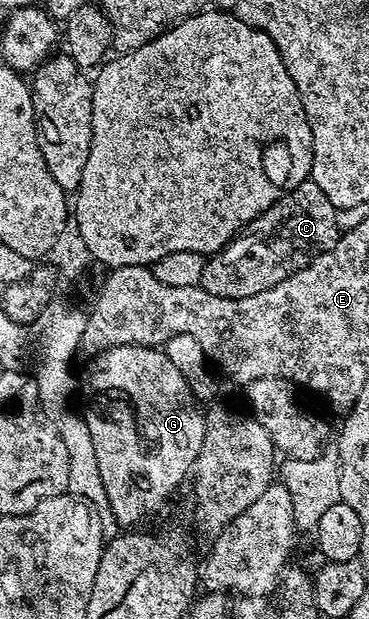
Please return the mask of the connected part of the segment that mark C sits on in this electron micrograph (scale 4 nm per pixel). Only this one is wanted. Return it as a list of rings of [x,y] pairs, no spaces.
[[[310,178],[278,198],[263,214],[237,233],[225,247],[212,253],[203,266],[199,285],[219,298],[247,298],[275,286],[275,282],[310,264],[320,252],[331,250],[339,235],[335,206]]]

